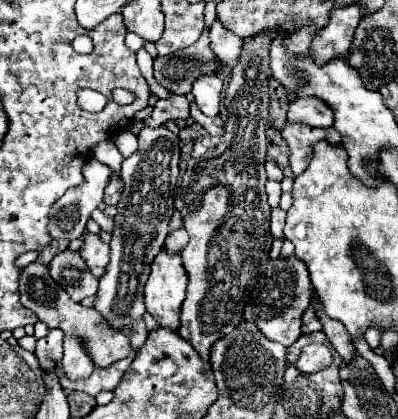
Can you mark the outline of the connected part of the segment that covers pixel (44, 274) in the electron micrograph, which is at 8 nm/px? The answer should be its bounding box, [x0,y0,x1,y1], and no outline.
[20,263,130,369]

